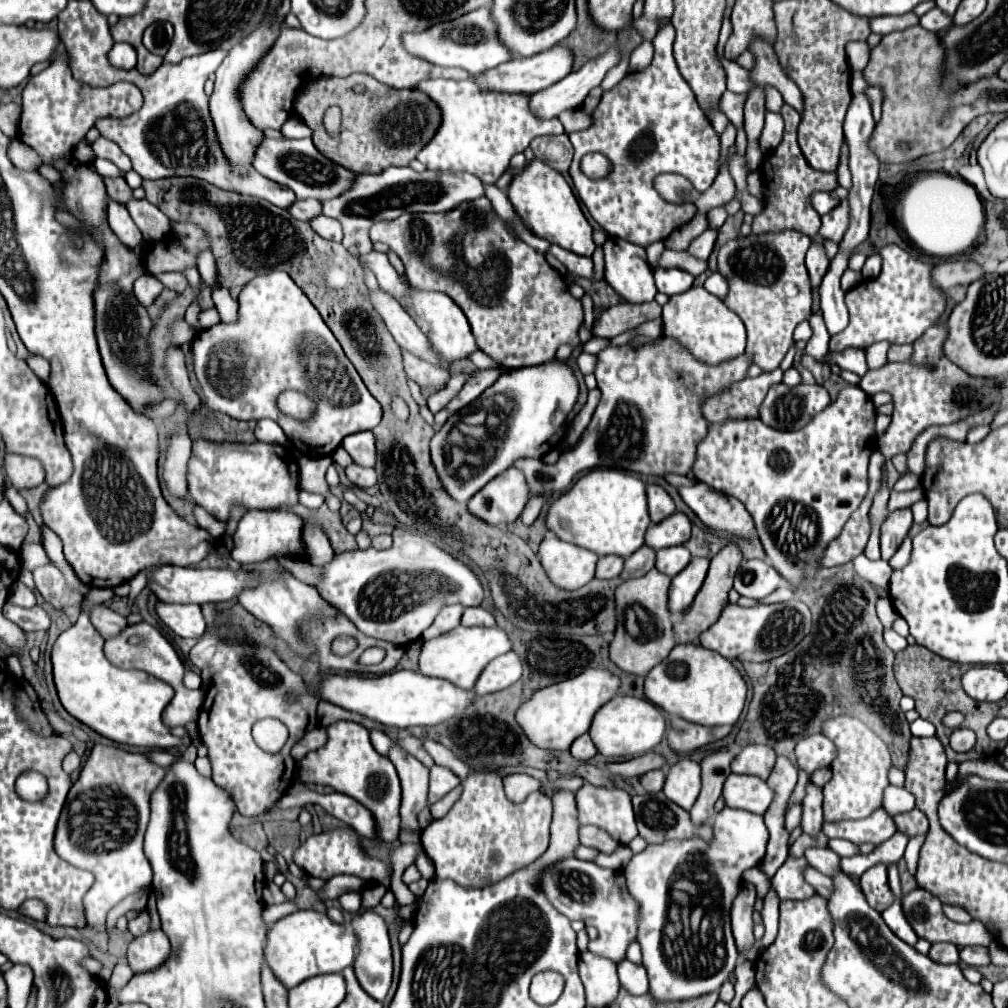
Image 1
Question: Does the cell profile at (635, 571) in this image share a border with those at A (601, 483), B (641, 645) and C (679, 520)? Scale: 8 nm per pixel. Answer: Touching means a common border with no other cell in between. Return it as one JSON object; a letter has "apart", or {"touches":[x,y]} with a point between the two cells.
{"A":{"touches":[634,552]},"B":{"touches":[639,576]},"C":{"touches":[650,547]}}

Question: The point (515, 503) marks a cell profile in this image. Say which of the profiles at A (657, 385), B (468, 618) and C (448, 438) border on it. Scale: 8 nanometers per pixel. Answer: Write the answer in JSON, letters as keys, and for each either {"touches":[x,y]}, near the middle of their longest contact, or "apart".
{"A":{"touches":[524,477]},"B":"apart","C":{"touches":[488,481]}}

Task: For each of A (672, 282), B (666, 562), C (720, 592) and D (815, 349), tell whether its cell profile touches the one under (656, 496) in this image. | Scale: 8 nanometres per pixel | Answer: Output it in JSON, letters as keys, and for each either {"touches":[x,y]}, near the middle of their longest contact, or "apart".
{"A":"apart","B":"apart","C":"apart","D":"apart"}

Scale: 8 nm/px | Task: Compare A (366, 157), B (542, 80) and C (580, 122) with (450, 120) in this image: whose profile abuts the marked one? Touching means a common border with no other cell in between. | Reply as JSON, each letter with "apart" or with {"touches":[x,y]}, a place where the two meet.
{"A":{"touches":[439,122]},"B":{"touches":[497,91]},"C":{"touches":[561,124]}}

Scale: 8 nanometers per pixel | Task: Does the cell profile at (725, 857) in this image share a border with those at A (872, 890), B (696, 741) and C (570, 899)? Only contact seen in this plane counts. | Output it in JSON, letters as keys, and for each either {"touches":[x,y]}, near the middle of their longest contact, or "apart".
{"A":"apart","B":"apart","C":{"touches":[638,909]}}

